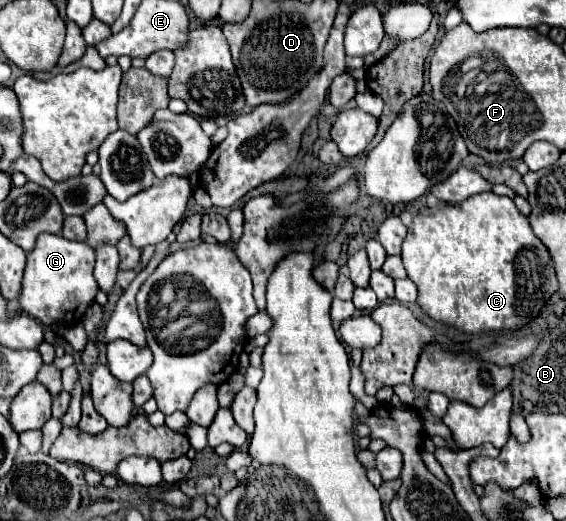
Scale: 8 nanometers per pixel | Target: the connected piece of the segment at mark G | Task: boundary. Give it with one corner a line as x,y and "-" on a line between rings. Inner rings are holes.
40,234
36,248
28,252
28,262
24,270
22,294
20,294
20,308
38,322
50,326
54,322
64,320
62,324
78,324
86,308
94,302
98,292
98,282
94,278
94,250
84,242
66,240
60,234
-
70,304
70,310
64,306

